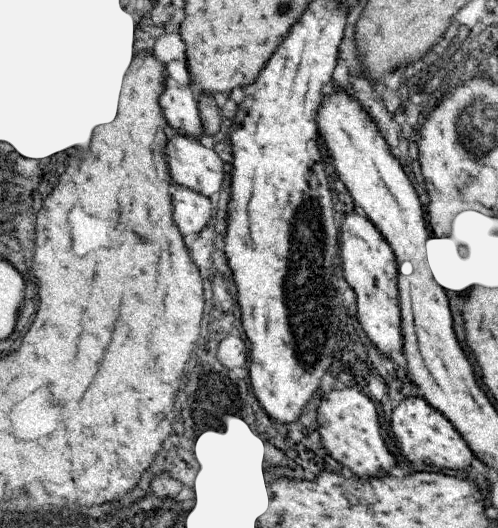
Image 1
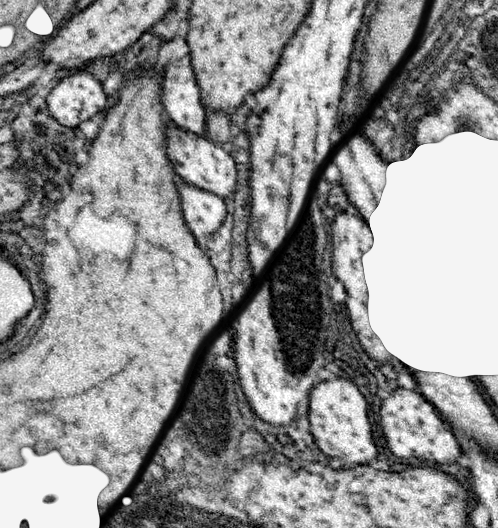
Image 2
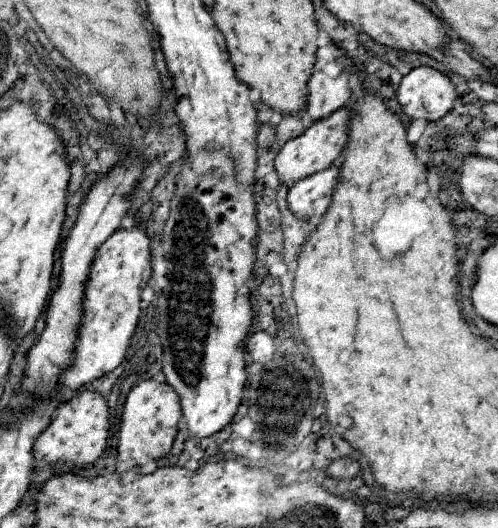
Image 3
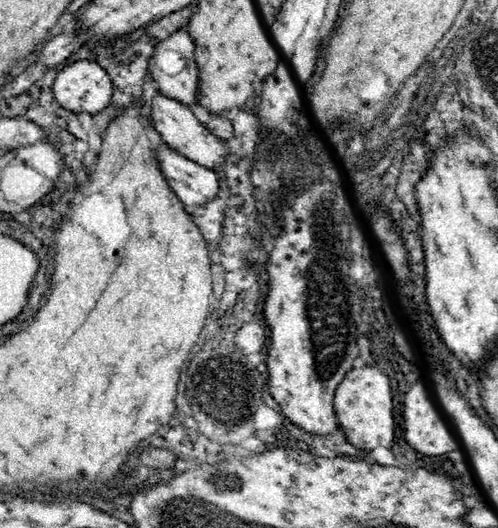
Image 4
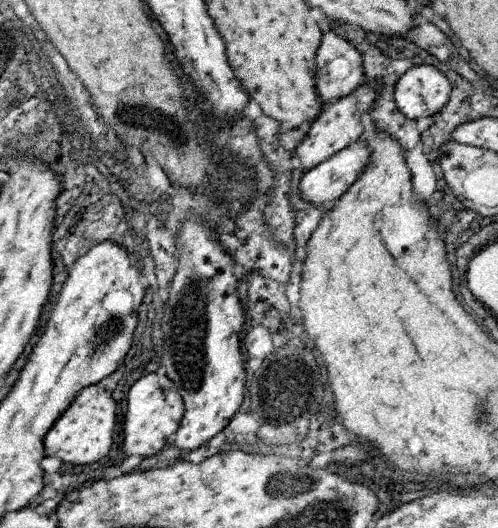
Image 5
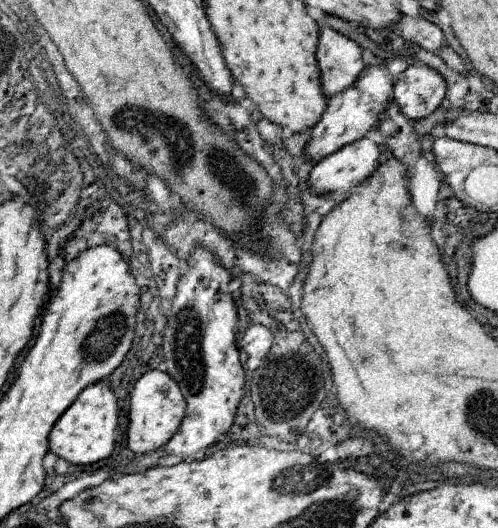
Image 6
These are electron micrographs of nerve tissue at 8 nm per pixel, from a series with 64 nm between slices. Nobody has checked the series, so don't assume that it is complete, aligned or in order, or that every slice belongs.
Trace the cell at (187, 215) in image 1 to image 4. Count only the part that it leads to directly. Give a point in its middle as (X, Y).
(196, 187)

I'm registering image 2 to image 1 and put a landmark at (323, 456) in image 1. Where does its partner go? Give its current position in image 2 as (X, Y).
(313, 451)

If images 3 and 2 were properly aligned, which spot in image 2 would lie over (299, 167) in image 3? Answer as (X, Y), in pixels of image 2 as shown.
(209, 173)

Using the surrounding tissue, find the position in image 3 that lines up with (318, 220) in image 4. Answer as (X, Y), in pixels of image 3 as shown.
(195, 229)

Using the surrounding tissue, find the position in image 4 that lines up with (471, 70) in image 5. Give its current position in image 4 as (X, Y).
(35, 65)

